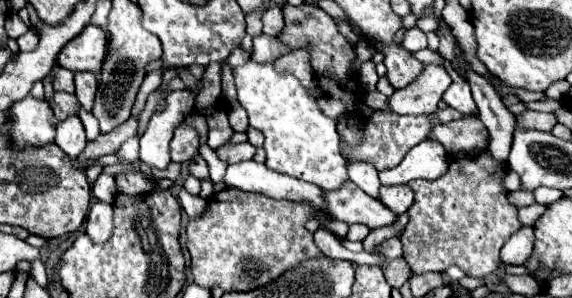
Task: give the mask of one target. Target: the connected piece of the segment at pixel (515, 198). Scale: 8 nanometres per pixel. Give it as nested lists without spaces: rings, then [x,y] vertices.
[[[512,191],[508,194],[508,199],[517,208],[535,203],[534,193],[531,191]]]

